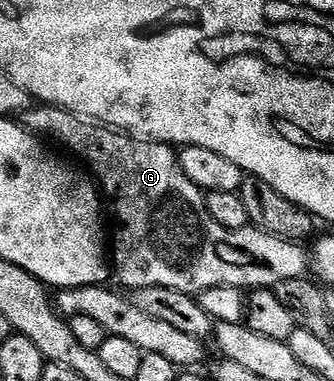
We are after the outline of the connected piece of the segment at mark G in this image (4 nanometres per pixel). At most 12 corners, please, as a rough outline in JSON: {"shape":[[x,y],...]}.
{"shape":[[59,106],[20,122],[90,165],[127,291],[273,288],[308,254],[220,228],[175,147]]}

